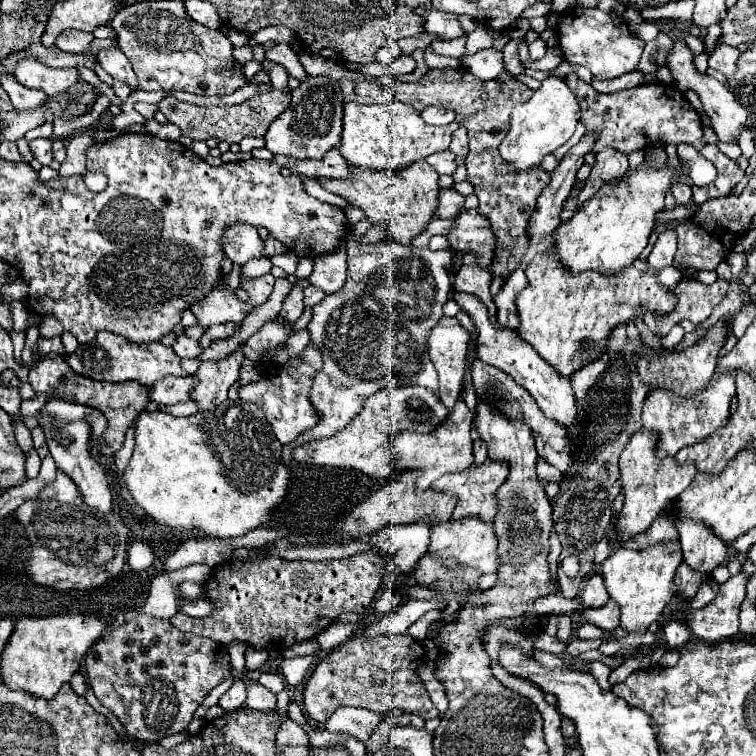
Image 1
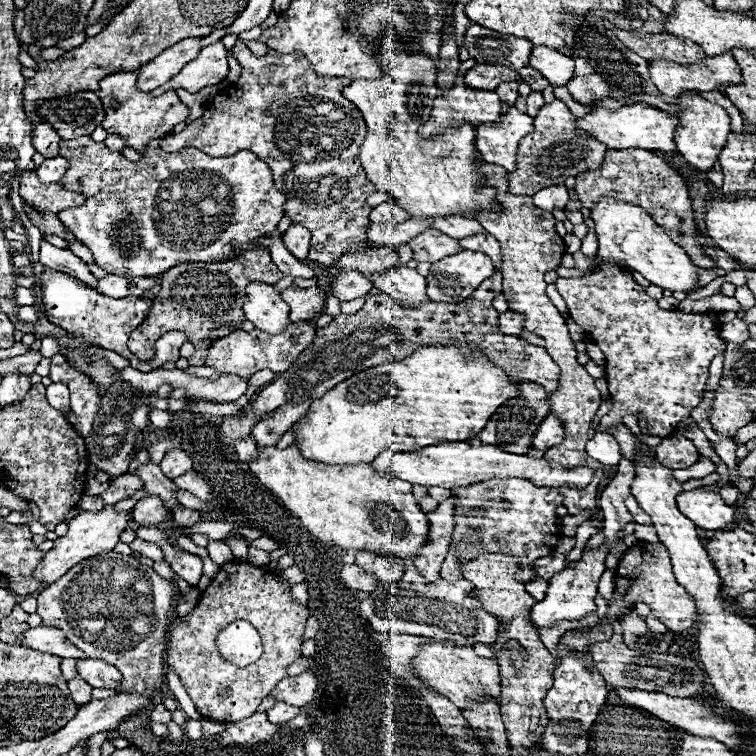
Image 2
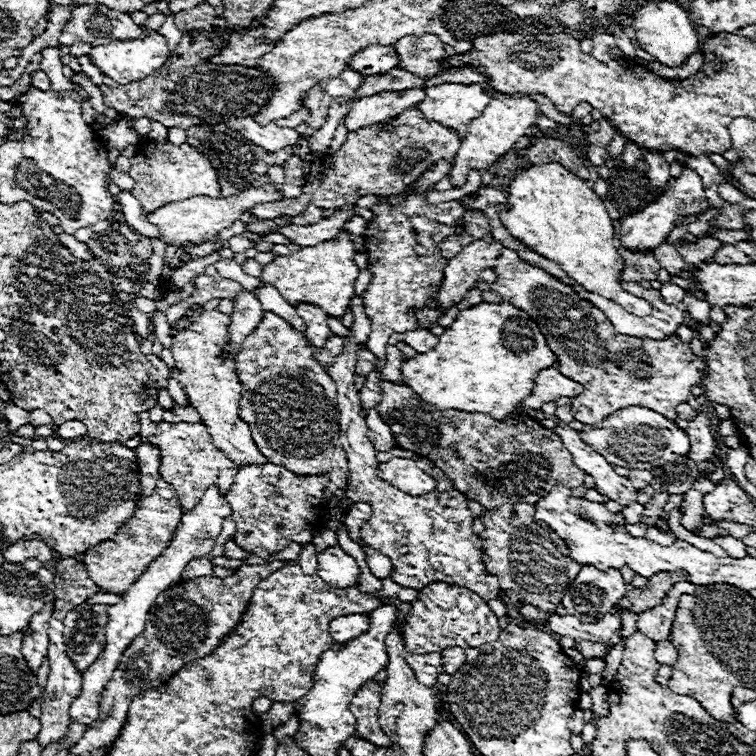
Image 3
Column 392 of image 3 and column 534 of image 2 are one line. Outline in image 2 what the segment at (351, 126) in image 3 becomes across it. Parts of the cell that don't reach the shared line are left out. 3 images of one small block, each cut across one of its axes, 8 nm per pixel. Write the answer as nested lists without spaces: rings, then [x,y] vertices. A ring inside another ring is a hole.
[[[530,92],[528,96],[526,96],[526,104],[528,104],[528,116],[534,116],[534,114],[538,114],[538,108],[542,108],[542,104],[546,104],[544,102],[544,98],[542,98],[542,94],[540,92]]]

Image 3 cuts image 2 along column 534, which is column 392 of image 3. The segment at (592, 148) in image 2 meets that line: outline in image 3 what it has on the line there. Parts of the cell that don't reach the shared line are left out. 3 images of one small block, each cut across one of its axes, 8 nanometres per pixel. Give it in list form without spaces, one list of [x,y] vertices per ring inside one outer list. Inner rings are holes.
[[[408,108],[390,120],[392,124],[384,120],[380,124],[362,126],[350,132],[340,150],[332,154],[332,164],[324,176],[306,182],[300,198],[322,210],[336,210],[344,204],[354,204],[366,194],[388,196],[414,184],[414,180],[440,158],[452,160],[460,148],[462,140],[456,132],[442,128],[440,124],[426,122],[422,112],[416,108]],[[388,126],[392,126],[390,132],[386,130]]]

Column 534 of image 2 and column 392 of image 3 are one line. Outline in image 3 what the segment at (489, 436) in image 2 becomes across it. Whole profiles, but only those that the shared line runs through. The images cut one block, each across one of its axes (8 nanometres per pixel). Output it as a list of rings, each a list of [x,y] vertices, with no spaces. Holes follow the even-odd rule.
[[[382,382],[382,396],[382,404],[378,404],[376,410],[390,424],[398,448],[414,450],[418,456],[426,456],[438,464],[438,468],[450,476],[456,490],[480,502],[484,508],[518,504],[518,500],[534,504],[540,500],[542,490],[548,492],[554,484],[564,484],[566,488],[584,484],[586,472],[574,464],[560,436],[540,426],[528,414],[494,420],[480,412],[438,410],[408,386],[392,382]]]

